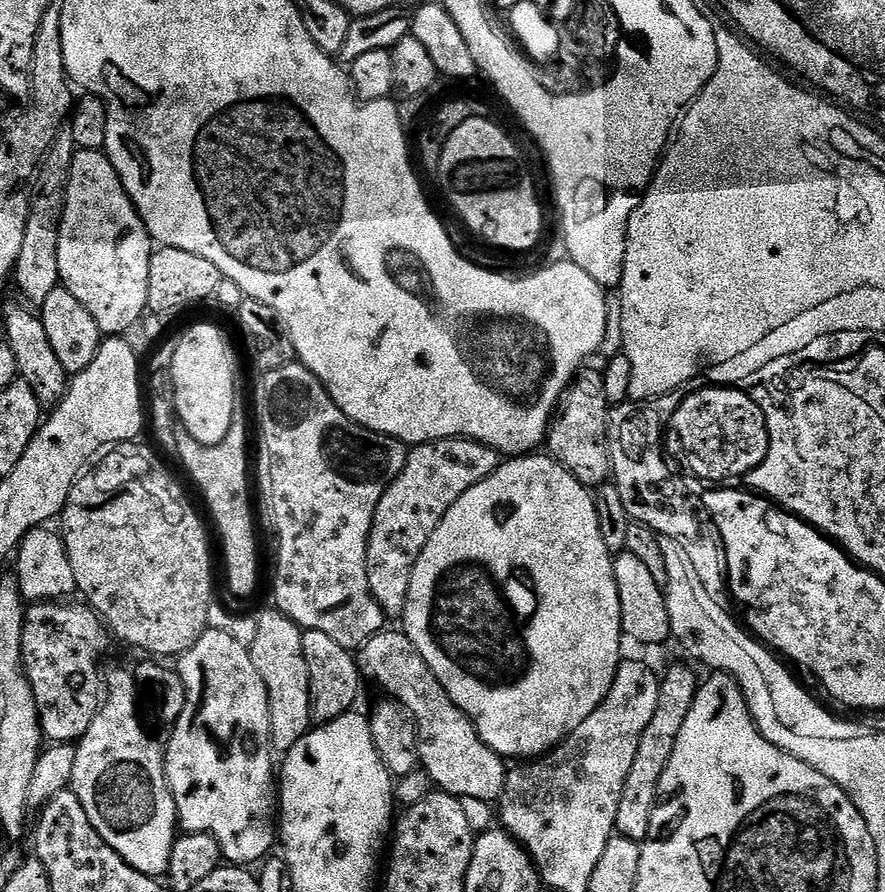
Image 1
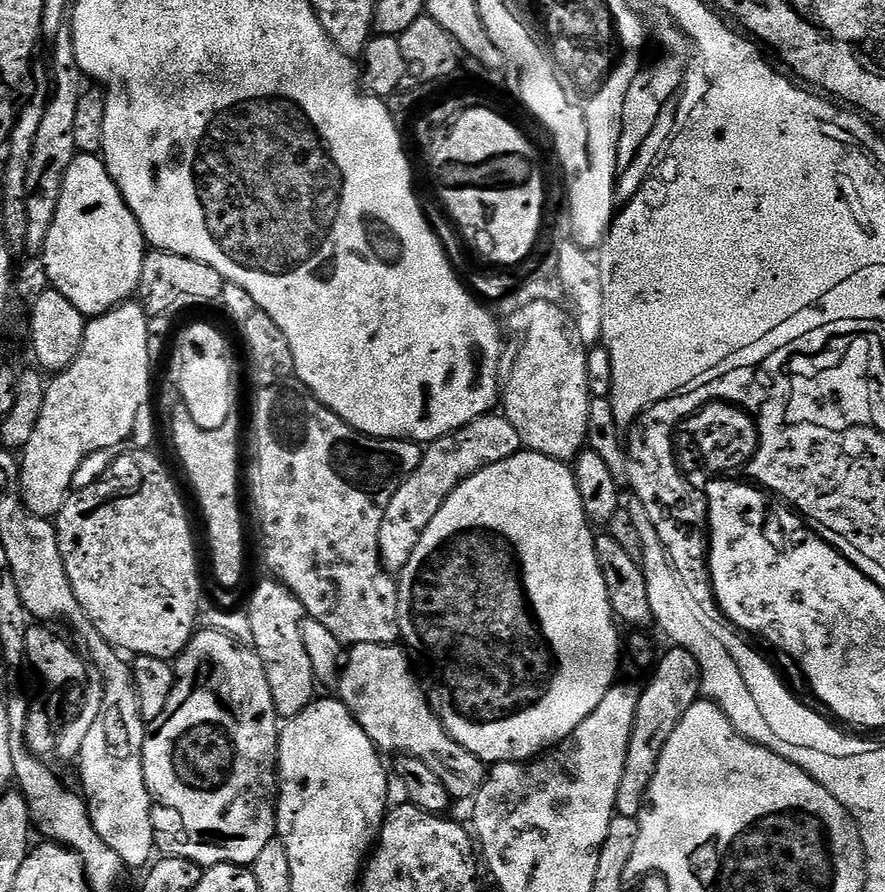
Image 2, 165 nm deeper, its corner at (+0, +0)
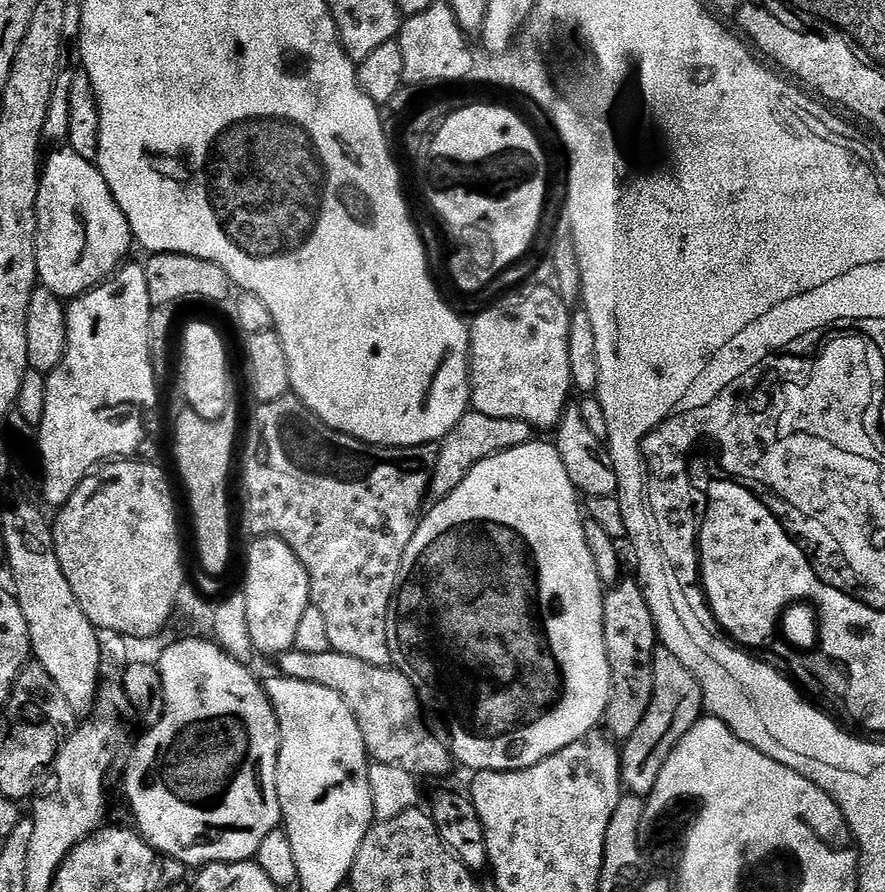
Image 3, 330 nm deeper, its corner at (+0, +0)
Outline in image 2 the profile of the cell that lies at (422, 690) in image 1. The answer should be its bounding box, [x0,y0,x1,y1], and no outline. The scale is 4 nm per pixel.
[338,644,486,801]

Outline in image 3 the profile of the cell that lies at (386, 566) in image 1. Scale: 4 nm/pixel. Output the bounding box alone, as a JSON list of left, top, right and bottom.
[430,410,534,498]

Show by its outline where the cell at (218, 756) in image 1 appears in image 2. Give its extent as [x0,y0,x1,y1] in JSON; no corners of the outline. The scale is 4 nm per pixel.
[142,630,281,869]

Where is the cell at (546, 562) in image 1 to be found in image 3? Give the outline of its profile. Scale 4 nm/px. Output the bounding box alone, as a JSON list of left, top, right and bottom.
[394,442,611,773]

